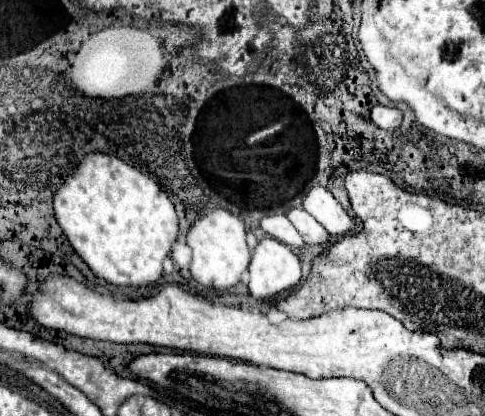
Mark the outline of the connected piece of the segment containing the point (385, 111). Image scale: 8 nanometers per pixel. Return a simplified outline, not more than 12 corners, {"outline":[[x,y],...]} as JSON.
{"outline":[[375,104],[371,120],[383,130],[395,130],[403,112],[395,106]]}

